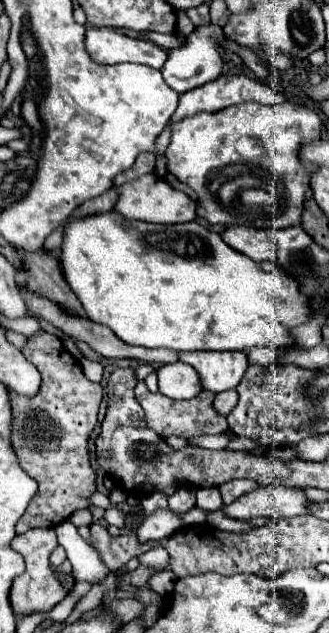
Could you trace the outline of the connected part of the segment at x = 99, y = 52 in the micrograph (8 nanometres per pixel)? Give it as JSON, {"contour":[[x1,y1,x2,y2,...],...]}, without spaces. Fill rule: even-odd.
{"contour":[[88,27,86,31,86,51,96,63,116,65,116,63,144,63,160,69,168,57,168,51,146,39,132,39,120,35,114,29]]}

